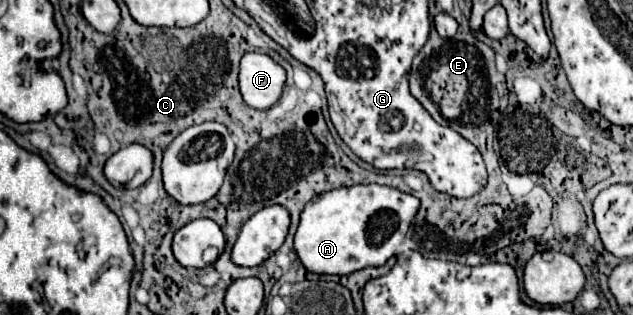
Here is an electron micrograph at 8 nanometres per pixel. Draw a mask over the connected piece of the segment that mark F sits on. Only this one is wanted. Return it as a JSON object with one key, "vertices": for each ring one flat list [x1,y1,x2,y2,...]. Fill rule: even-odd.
{"vertices":[[245,53,241,59,239,87,249,107,269,109,285,87,285,69,265,53]]}

